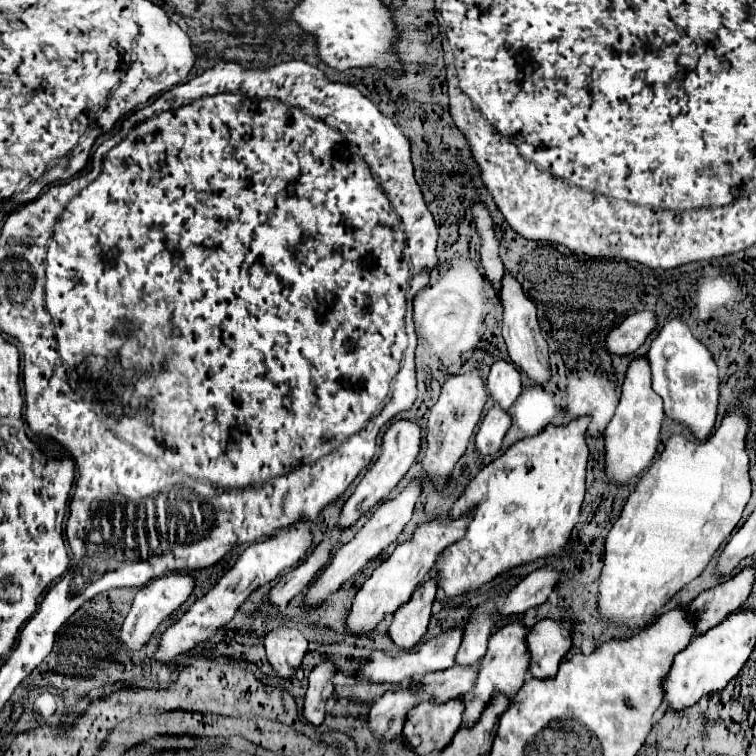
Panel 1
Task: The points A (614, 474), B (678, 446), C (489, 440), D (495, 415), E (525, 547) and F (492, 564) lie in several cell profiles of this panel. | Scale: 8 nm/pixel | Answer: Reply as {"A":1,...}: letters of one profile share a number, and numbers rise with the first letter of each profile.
{"A":1,"B":2,"C":3,"D":3,"E":4,"F":4}

